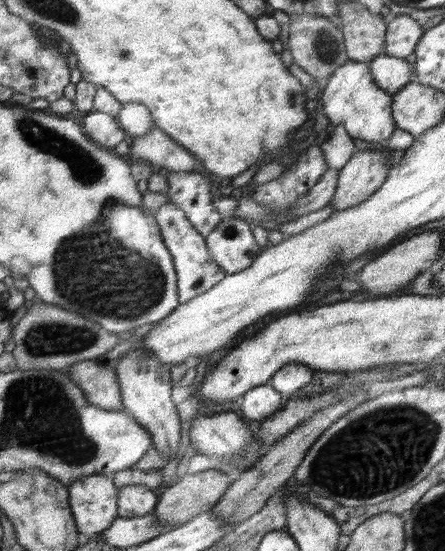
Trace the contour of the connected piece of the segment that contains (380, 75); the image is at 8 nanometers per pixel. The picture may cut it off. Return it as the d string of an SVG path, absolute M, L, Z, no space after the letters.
M379 55L368 63L373 80L390 95L400 92L415 79L415 66L404 58Z

